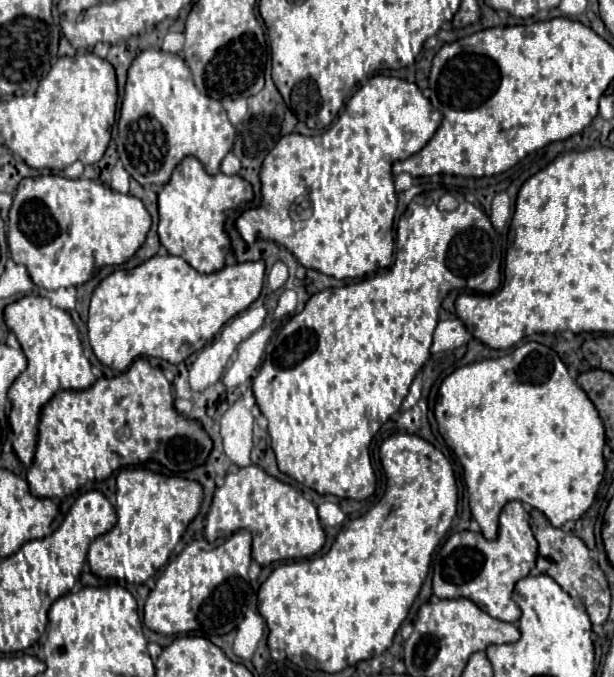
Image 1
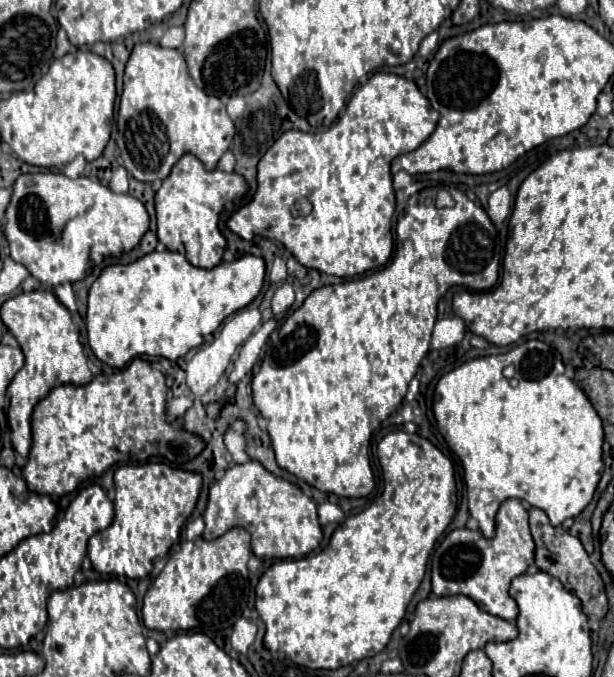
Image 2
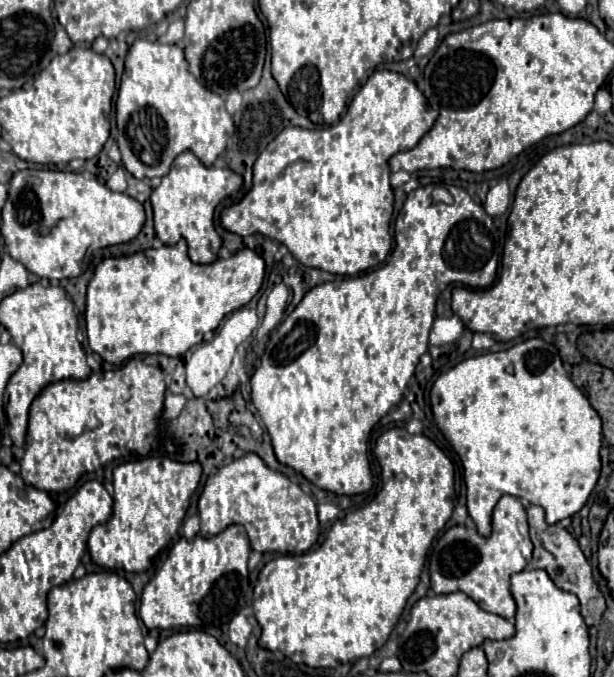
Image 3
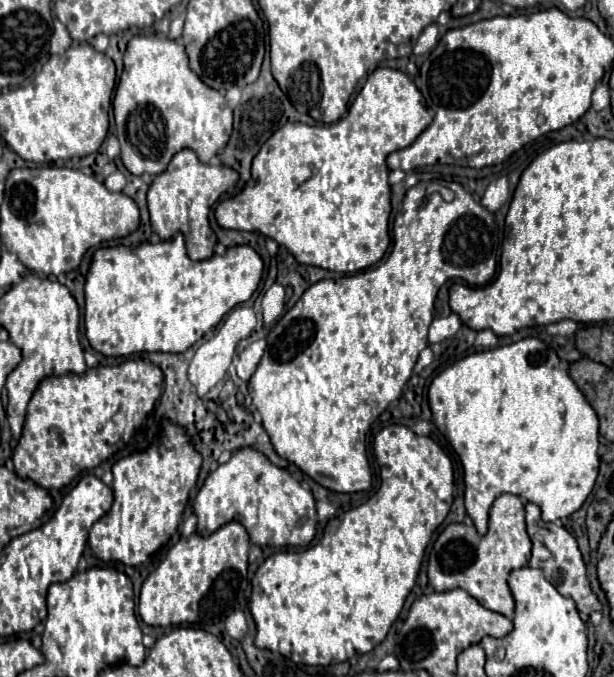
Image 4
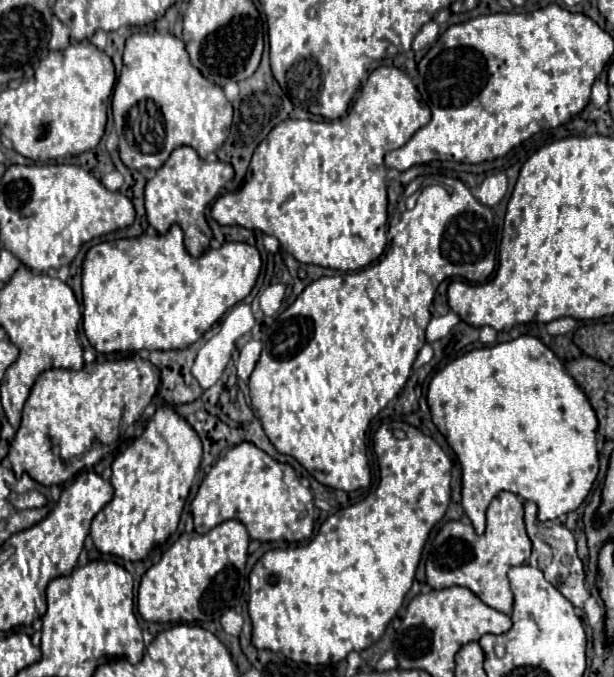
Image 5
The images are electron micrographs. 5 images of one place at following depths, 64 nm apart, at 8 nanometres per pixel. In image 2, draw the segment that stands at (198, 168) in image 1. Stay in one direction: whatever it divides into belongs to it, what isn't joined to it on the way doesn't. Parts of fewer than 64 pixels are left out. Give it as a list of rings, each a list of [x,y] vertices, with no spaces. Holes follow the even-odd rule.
[[[184,154],[162,180],[160,190],[154,196],[156,218],[158,218],[158,240],[168,250],[178,250],[180,244],[186,248],[186,258],[200,268],[214,268],[222,260],[226,240],[218,230],[218,216],[226,202],[242,198],[248,192],[244,176],[236,172],[206,170],[194,154]]]

